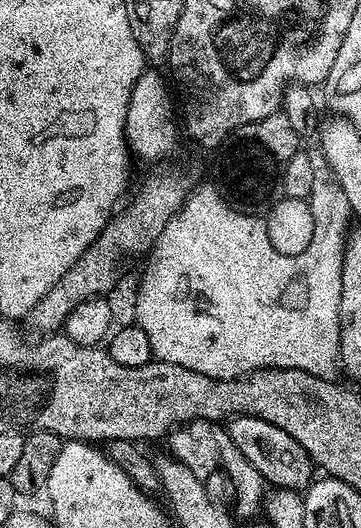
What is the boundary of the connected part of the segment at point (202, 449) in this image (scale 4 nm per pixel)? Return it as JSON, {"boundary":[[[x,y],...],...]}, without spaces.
{"boundary":[[[195,420],[192,424],[180,426],[170,433],[171,452],[170,455],[180,463],[186,465],[194,476],[208,478],[218,468],[223,468],[229,483],[235,487],[235,496],[248,508],[249,511],[260,511],[261,501],[264,499],[265,481],[245,458],[244,454],[234,445],[228,429],[222,423],[214,420]]]}

